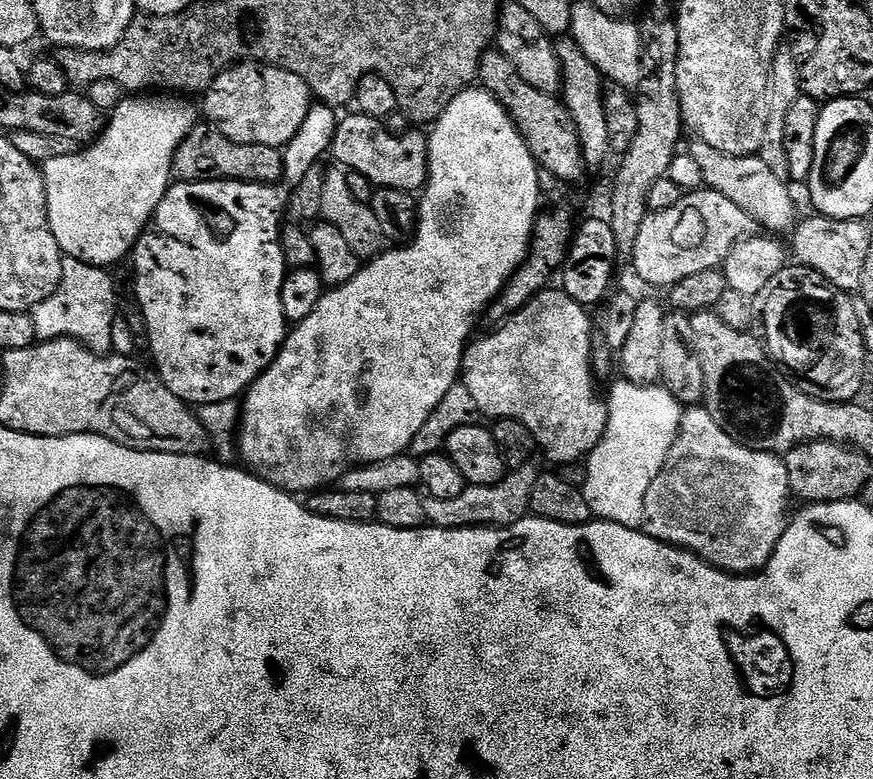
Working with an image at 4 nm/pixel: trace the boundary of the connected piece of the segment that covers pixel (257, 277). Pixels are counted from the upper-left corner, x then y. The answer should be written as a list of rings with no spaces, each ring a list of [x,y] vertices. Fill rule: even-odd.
[[[203,180],[197,184],[173,183],[131,253],[130,261],[132,260],[133,266],[136,267],[134,300],[145,316],[145,324],[148,327],[148,352],[153,360],[151,363],[155,371],[160,373],[162,382],[166,382],[166,386],[174,390],[174,394],[178,394],[178,398],[182,398],[189,406],[226,402],[243,397],[251,384],[271,366],[273,358],[280,352],[284,338],[290,331],[288,320],[282,314],[282,282],[286,275],[286,261],[280,245],[280,229],[285,219],[283,208],[289,207],[290,192],[289,189],[280,187],[276,184],[251,184],[245,180]]]

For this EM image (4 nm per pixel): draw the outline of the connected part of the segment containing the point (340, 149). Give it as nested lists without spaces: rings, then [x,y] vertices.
[[[351,115],[337,123],[330,149],[331,159],[336,159],[333,161],[348,172],[362,174],[376,188],[419,193],[428,183],[428,136],[420,130],[409,130],[402,136],[395,136],[379,120]]]

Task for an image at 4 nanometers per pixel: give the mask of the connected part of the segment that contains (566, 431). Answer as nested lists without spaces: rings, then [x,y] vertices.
[[[552,286],[547,290],[539,292],[525,308],[520,308],[507,317],[501,328],[493,330],[489,336],[473,339],[468,347],[464,350],[464,361],[460,367],[462,382],[466,386],[466,390],[470,390],[474,402],[478,406],[481,417],[487,418],[489,421],[513,420],[514,422],[522,422],[522,426],[526,426],[526,430],[530,430],[530,434],[535,438],[539,451],[545,452],[550,459],[556,464],[576,464],[583,461],[598,446],[598,442],[602,442],[602,438],[606,434],[606,426],[608,425],[608,406],[603,395],[596,393],[597,377],[592,370],[592,337],[594,329],[592,329],[592,320],[588,317],[589,309],[583,304],[574,302],[574,298],[570,298],[570,294],[566,294],[559,287]]]

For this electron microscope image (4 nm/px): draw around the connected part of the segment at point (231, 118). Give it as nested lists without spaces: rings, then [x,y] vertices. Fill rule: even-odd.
[[[237,62],[214,78],[214,82],[203,93],[202,116],[207,123],[223,136],[239,144],[257,144],[283,149],[302,130],[306,114],[312,109],[312,92],[290,70],[275,68],[272,64]]]

